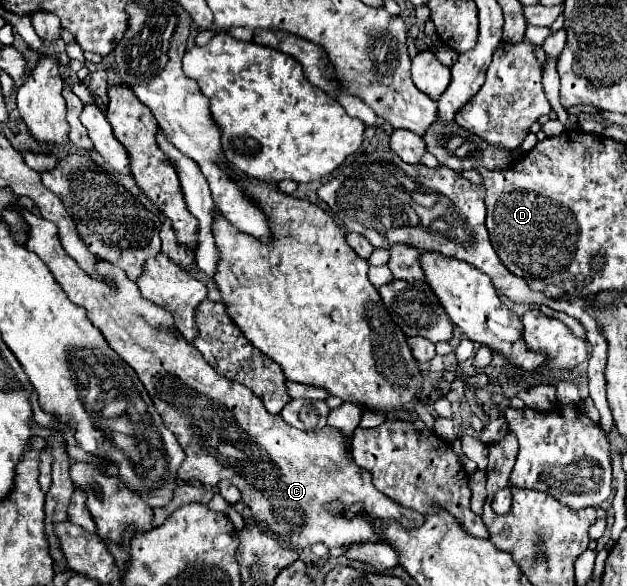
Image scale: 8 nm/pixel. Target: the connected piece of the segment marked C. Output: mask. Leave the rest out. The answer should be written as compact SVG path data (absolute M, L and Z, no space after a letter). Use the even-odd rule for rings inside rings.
M26 210L22 214L30 224L26 248L44 260L66 296L74 304L86 308L90 322L104 334L110 348L134 368L156 412L162 416L164 426L174 432L180 442L186 454L178 468L180 480L198 480L210 486L216 486L220 480L230 480L242 492L242 502L252 510L252 516L268 524L276 534L286 534L286 540L296 548L306 548L316 542L328 548L364 540L380 542L372 528L372 520L376 518L394 518L404 528L422 524L422 514L392 504L392 500L386 500L386 496L380 496L380 492L372 488L368 472L360 472L348 456L346 440L340 430L324 426L304 432L288 426L282 416L268 414L254 392L216 374L200 352L180 338L168 310L142 298L136 284L128 280L120 268L112 264L108 264L108 270L104 268L104 272L116 280L114 288L102 280L90 278L64 252L56 234L56 224L36 218ZM330 500L338 500L342 508L360 502L364 514L352 520L340 514L328 516L324 504Z

